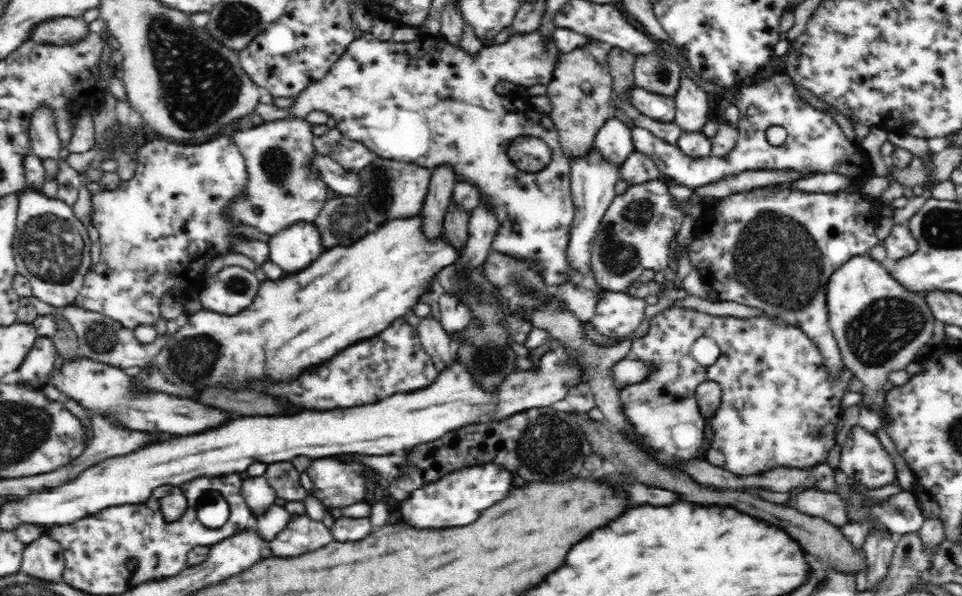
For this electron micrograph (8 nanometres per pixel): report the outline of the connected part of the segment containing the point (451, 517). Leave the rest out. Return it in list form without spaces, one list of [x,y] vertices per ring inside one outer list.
[[[480,464],[462,468],[436,478],[422,488],[410,492],[404,500],[393,503],[410,526],[466,526],[472,524],[482,510],[504,500],[512,488],[512,472],[499,464]]]

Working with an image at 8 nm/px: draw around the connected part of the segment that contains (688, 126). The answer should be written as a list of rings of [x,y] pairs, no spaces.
[[[681,73],[680,86],[673,96],[675,100],[675,121],[682,132],[702,132],[708,115],[711,96],[685,73]]]

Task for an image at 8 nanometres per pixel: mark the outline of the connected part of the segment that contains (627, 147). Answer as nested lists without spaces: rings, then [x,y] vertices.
[[[614,116],[608,117],[603,124],[604,126],[596,134],[594,146],[600,149],[604,157],[620,167],[628,155],[635,150],[631,129]]]

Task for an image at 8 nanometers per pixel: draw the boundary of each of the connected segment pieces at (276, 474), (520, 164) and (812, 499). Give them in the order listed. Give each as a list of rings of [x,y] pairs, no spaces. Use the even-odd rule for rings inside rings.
[[[286,461],[268,465],[264,477],[278,497],[286,501],[303,502],[308,492],[300,484],[300,475],[291,462]]]
[[[520,137],[508,146],[507,154],[521,171],[539,171],[551,161],[551,150],[544,140]]]
[[[805,489],[797,494],[795,509],[808,516],[822,517],[837,526],[845,523],[843,502],[831,492]]]

